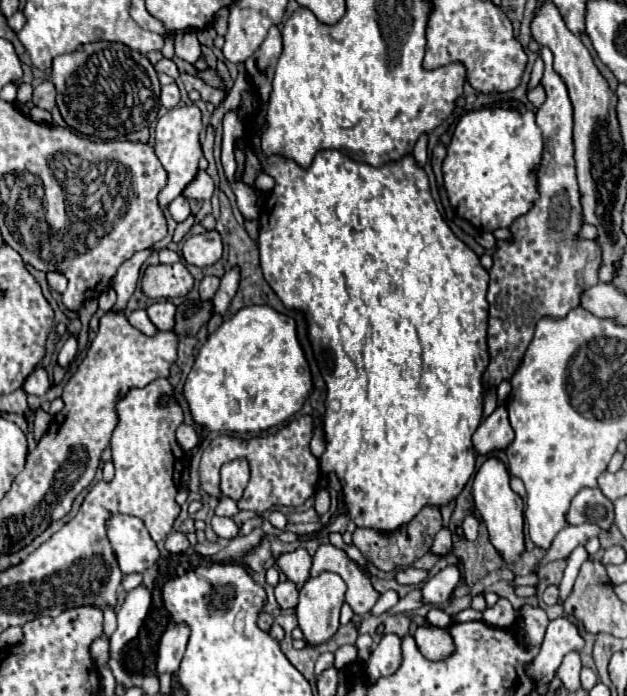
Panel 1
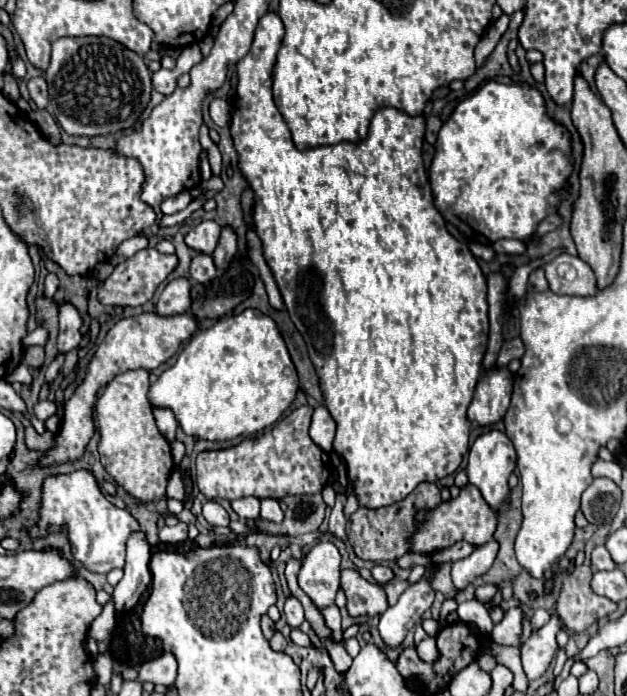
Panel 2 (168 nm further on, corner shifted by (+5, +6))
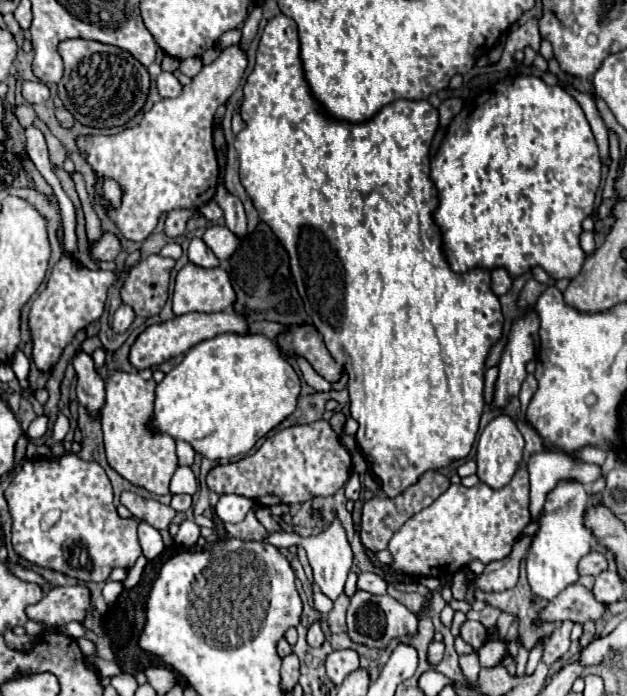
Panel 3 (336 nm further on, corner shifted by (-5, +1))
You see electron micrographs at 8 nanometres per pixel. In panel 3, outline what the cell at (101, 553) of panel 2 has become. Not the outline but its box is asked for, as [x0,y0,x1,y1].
[4,453,142,583]

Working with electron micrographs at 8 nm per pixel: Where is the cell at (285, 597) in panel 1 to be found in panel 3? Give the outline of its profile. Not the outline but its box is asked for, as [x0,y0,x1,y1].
[308,623,324,647]

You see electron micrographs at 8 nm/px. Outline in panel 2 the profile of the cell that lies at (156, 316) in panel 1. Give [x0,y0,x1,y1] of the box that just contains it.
[156,278,190,316]

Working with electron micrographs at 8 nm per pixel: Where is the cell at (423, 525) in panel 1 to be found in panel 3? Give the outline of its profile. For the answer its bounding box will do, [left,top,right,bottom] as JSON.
[360,471,450,553]

